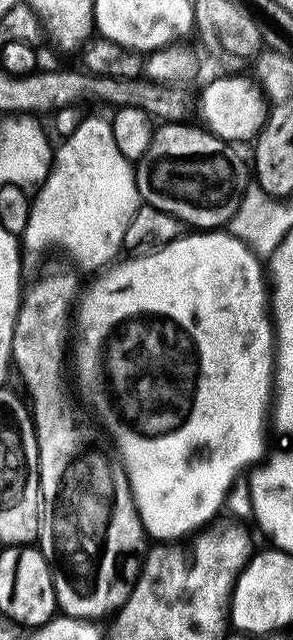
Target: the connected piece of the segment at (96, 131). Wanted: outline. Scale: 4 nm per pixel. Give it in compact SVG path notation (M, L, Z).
M82 118L78 128L60 143L47 177L31 199L31 217L27 217L23 236L24 254L41 255L58 247L85 267L103 269L122 254L127 225L143 206L139 175L133 172L131 160L119 153L108 118Z

